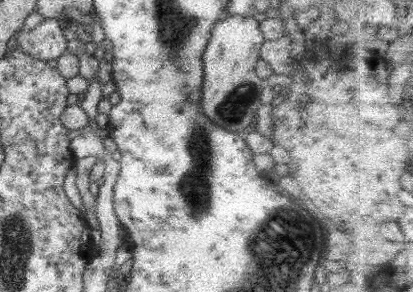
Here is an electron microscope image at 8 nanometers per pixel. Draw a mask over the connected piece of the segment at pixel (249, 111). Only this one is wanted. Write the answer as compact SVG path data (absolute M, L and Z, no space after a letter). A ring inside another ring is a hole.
M228 16L220 19L212 30L203 53L203 84L201 84L201 109L213 123L225 130L244 133L253 122L256 110L262 106L261 90L264 79L255 73L259 50L265 38L259 29L260 23L252 16Z

